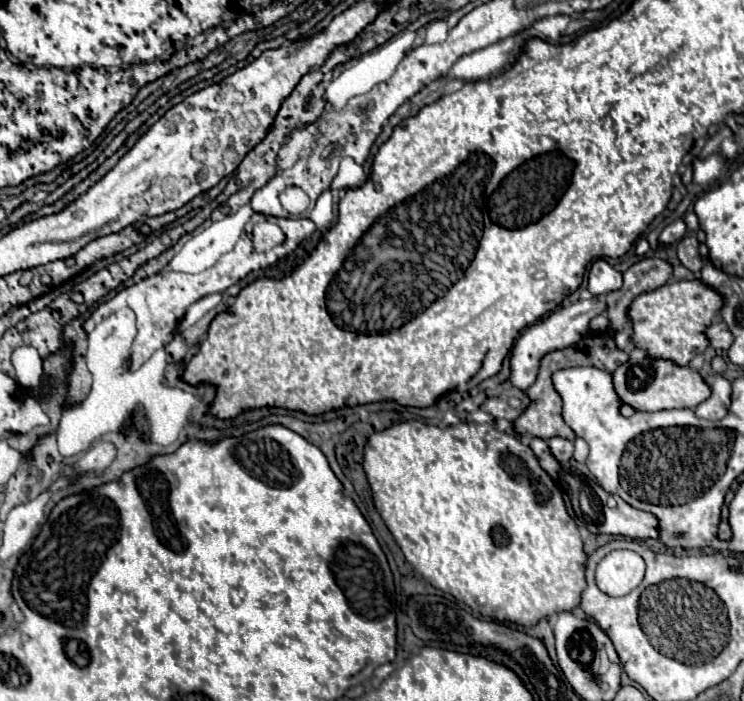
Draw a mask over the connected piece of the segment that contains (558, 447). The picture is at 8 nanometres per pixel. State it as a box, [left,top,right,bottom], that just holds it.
[547,437,573,463]

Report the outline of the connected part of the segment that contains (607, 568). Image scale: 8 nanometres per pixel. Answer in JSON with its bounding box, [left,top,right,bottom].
[597,555,645,597]

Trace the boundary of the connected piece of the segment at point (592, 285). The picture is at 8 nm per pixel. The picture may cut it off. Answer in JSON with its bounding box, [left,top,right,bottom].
[589,259,623,295]

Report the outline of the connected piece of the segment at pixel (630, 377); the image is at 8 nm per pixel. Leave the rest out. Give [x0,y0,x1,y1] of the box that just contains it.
[613,349,711,411]

